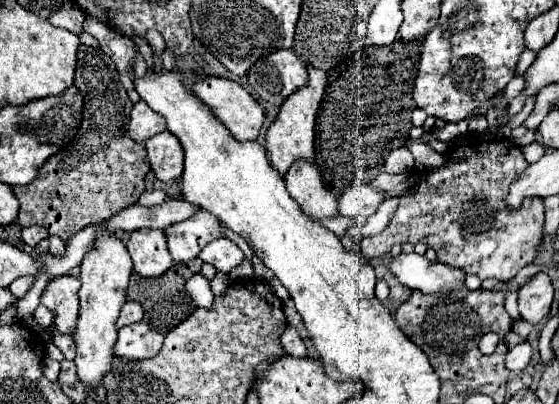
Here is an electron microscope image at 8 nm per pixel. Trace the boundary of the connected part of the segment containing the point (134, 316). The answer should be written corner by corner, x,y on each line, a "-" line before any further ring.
125,302
123,304
123,308
121,308
121,314
119,314
119,318
117,318
117,328
123,328
123,326
127,326
127,324
135,324
135,322
139,322
143,318
143,310
141,310
141,306
137,304
137,302

